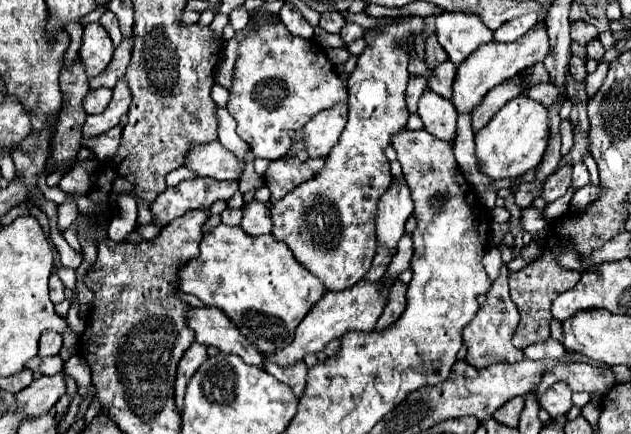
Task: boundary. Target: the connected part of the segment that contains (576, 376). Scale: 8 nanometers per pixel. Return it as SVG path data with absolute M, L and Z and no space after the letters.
M555 362L553 370L549 370L545 376L541 376L537 388L529 394L533 394L533 398L541 398L549 386L553 386L553 382L567 382L569 388L573 392L599 392L599 394L607 394L613 386L615 386L615 376L611 372L611 368L603 370L597 366L589 366L585 362Z

